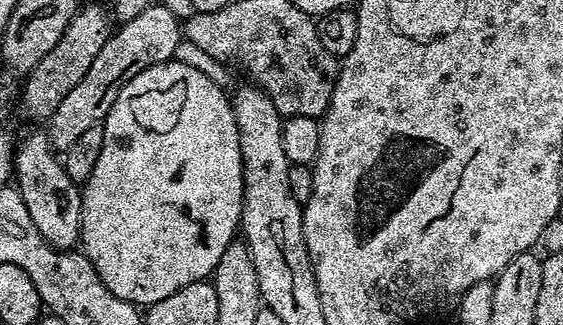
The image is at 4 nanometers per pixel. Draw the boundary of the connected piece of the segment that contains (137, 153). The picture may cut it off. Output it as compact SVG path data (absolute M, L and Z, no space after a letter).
M175 60L164 61L161 65L152 65L146 71L134 75L118 91L118 99L114 99L114 107L105 115L102 122L102 151L94 163L94 171L90 171L90 179L82 182L82 227L80 228L79 248L96 266L98 275L106 283L114 295L127 297L131 305L147 307L158 303L160 297L174 295L176 289L186 287L191 281L203 281L216 272L218 259L222 259L222 251L237 238L240 229L240 216L244 206L244 168L242 167L242 151L238 143L238 123L232 120L232 103L225 90L216 86L205 73L194 71L194 67L186 67Z

